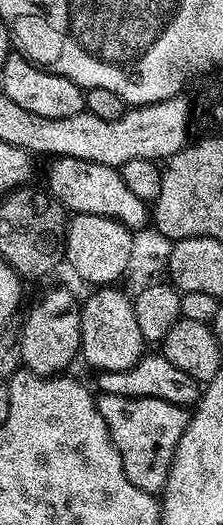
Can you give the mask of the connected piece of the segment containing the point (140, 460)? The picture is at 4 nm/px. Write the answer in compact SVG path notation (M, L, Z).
M99 394L97 400L100 415L108 425L128 479L136 485L136 489L144 489L149 495L157 496L167 485L178 443L190 424L191 412L172 401L152 397L133 399L123 395Z

